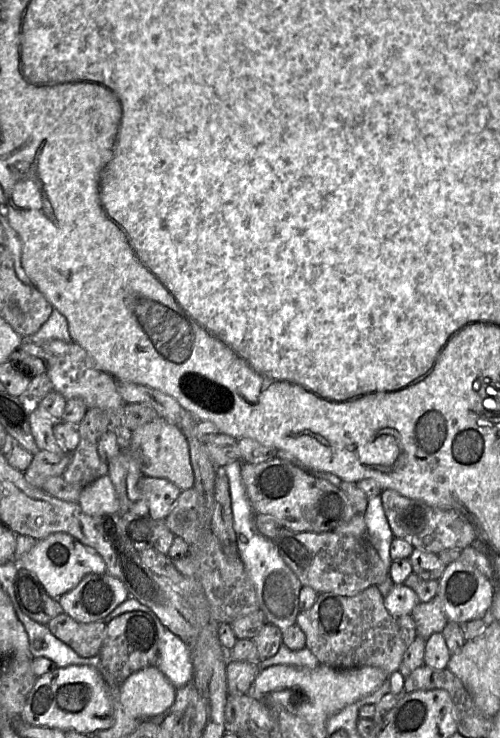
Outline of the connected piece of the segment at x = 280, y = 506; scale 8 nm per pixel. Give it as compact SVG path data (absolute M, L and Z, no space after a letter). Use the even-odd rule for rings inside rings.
M278 457L257 464L243 463L241 477L254 512L272 516L282 527L295 532L332 531L358 513L339 487Z

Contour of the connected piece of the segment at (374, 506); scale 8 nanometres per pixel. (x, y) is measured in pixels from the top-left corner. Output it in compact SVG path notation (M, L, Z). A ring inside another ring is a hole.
M379 495L368 498L368 505L363 517L367 526L366 537L389 571L393 562L390 557L390 545L395 536L388 523Z

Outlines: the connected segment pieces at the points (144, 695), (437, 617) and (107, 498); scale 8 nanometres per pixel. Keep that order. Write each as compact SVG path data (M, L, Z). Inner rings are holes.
M155 666L130 675L120 686L117 700L125 713L137 720L152 719L170 710L176 687Z
M438 595L428 602L419 602L411 615L415 622L417 635L425 641L433 633L441 633L448 622Z
M108 474L82 488L77 504L87 515L119 515L120 501Z

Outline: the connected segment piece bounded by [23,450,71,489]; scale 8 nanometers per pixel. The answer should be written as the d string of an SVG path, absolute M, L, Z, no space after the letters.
M39 450L23 474L28 483L41 489L47 479L61 477L70 461L71 453L55 454Z

